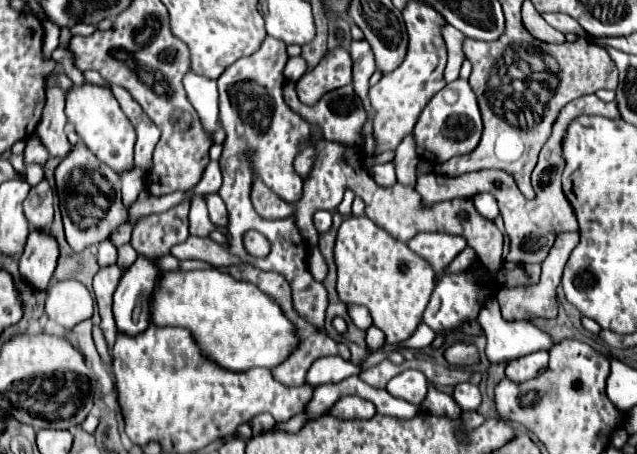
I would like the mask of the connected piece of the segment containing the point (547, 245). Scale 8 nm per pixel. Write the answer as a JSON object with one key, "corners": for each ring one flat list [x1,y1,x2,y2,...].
{"corners":[[596,94,585,95,569,102,558,115,558,120,554,124,554,132,550,136,550,140,544,144,542,152,540,152,540,160,534,168,532,174,532,186,536,190,536,198,528,200,522,196,522,192,512,186,514,178,508,176,506,172,492,172,492,190,482,190,482,192,490,192,496,196,498,204,500,204,500,212,506,224,506,232,510,236,510,252,506,256,508,262,542,262,548,256,548,250,552,248,556,234,560,232,570,232,570,230,578,230,576,226,576,214,570,206,570,202,564,198,562,192,562,170,564,170,564,160,560,154,560,146,562,146,562,138,566,134,568,124,578,118,581,114,600,115,610,119,620,118,620,113,616,101,604,102,596,96]]}

